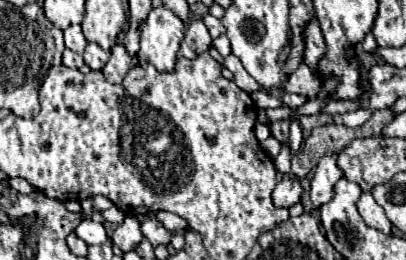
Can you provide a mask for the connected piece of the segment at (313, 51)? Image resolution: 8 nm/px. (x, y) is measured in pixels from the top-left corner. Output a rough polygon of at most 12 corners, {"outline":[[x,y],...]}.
{"outline":[[318,21],[304,29],[304,63],[318,71],[326,55],[326,43]]}

